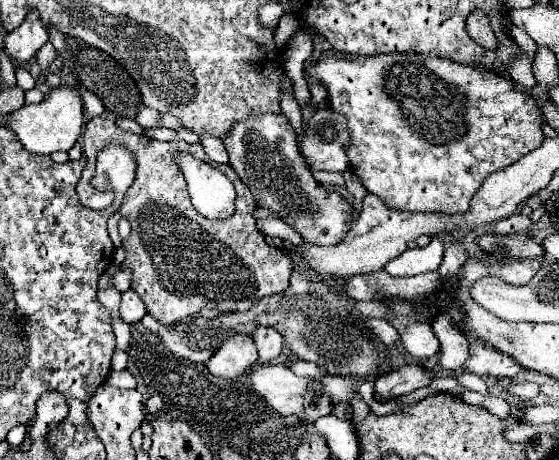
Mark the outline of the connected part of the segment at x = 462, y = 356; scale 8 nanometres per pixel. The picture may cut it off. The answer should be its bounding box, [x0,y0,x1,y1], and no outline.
[434,312,468,372]

